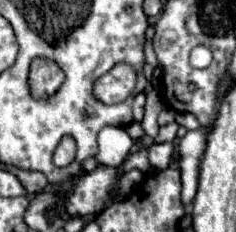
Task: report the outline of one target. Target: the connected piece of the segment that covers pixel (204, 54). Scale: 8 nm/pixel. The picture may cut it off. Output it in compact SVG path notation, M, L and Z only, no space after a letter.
M197 46L191 50L191 66L193 68L207 68L213 60L213 54L209 48L205 46Z

